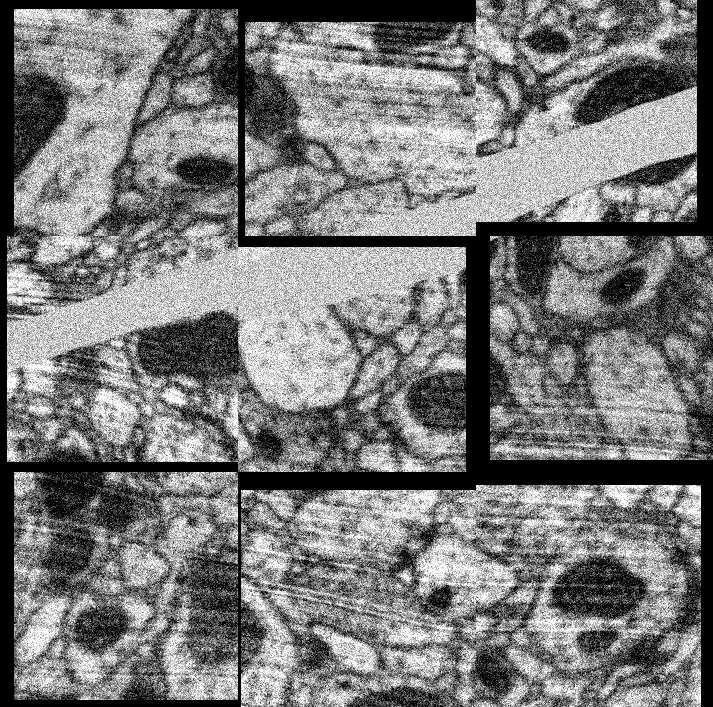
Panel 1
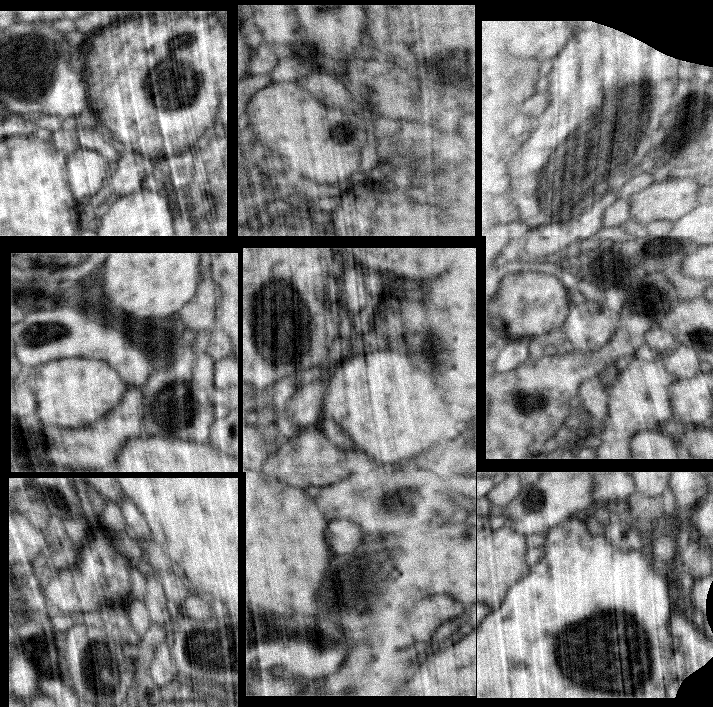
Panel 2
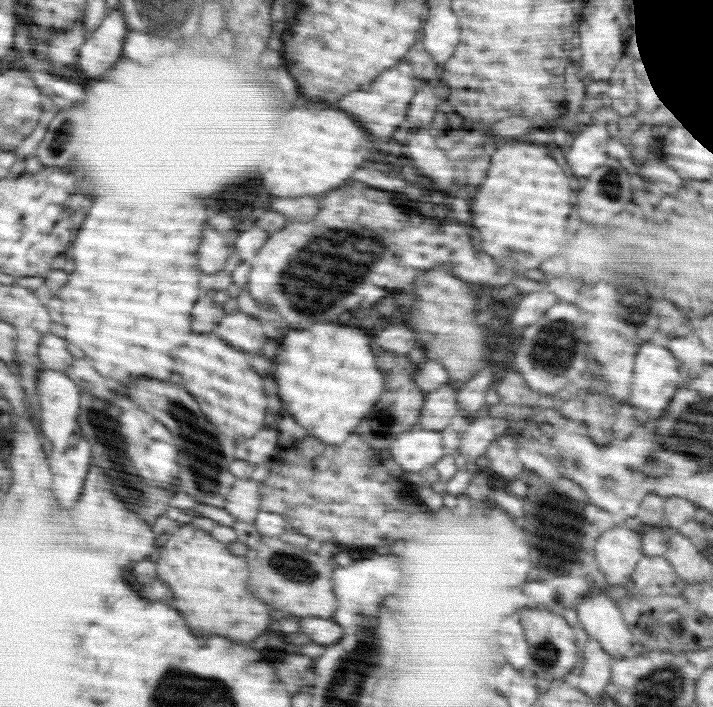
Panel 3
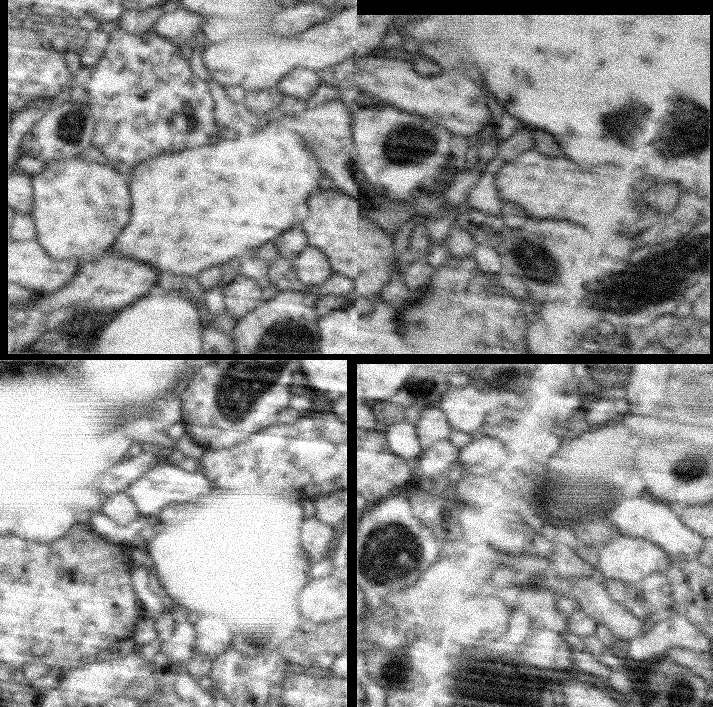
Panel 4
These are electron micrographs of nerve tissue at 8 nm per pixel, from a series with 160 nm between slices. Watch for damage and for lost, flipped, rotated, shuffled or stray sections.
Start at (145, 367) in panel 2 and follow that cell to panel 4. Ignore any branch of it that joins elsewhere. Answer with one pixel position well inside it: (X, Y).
(27, 264)

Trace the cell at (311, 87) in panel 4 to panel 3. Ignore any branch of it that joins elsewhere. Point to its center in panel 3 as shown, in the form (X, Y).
(56, 356)

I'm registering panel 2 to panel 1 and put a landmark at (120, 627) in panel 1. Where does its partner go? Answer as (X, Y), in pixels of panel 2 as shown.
(654, 197)

